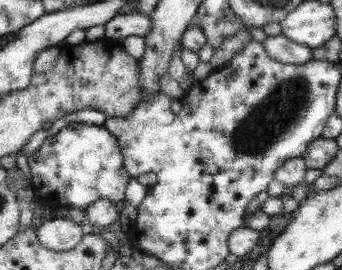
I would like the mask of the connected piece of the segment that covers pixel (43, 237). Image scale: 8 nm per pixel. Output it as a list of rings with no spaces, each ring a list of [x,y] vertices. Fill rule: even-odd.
[[[65,218],[42,220],[41,225],[35,231],[37,232],[38,243],[43,248],[55,252],[71,250],[83,236],[80,223]]]

